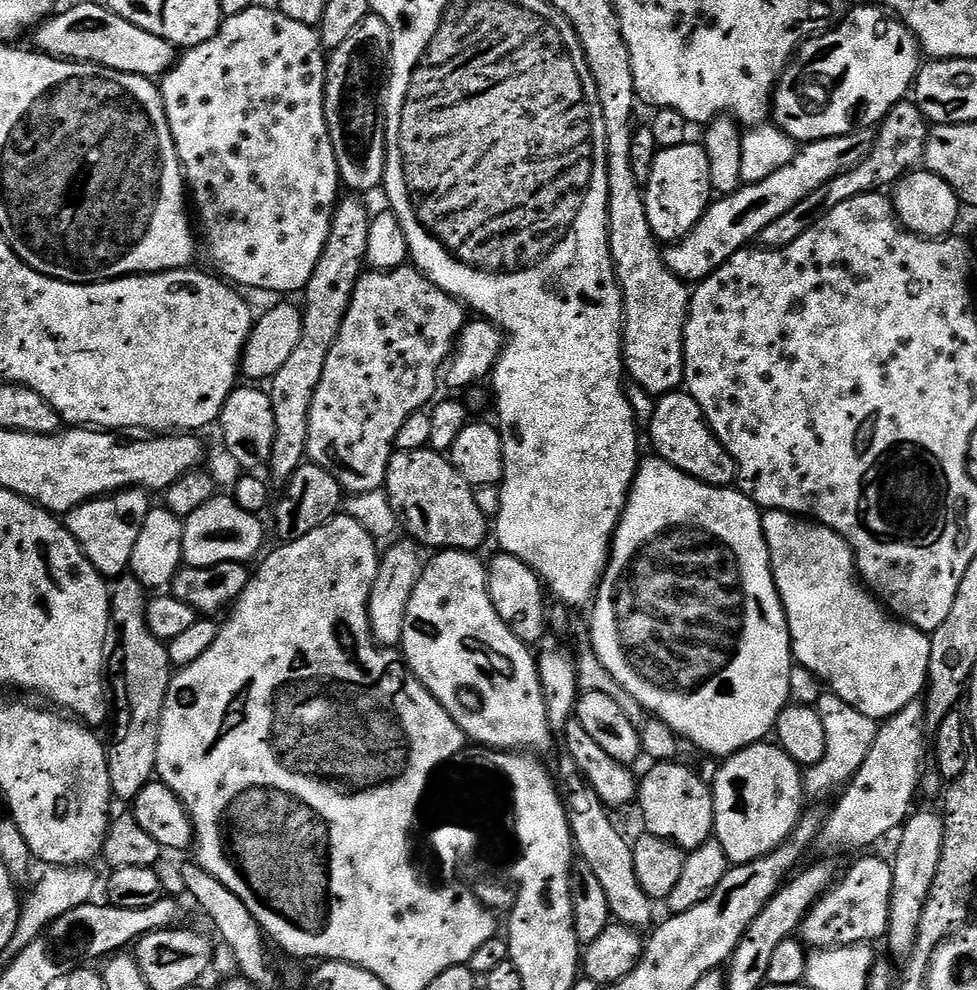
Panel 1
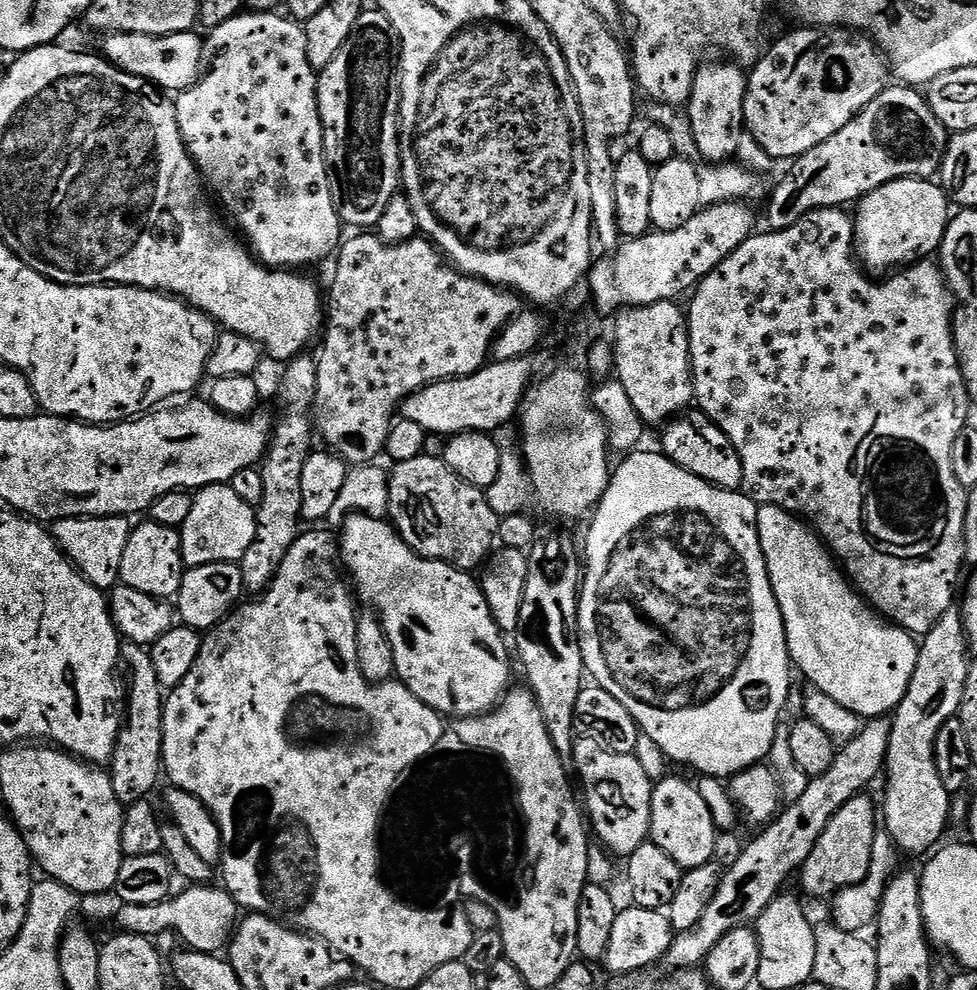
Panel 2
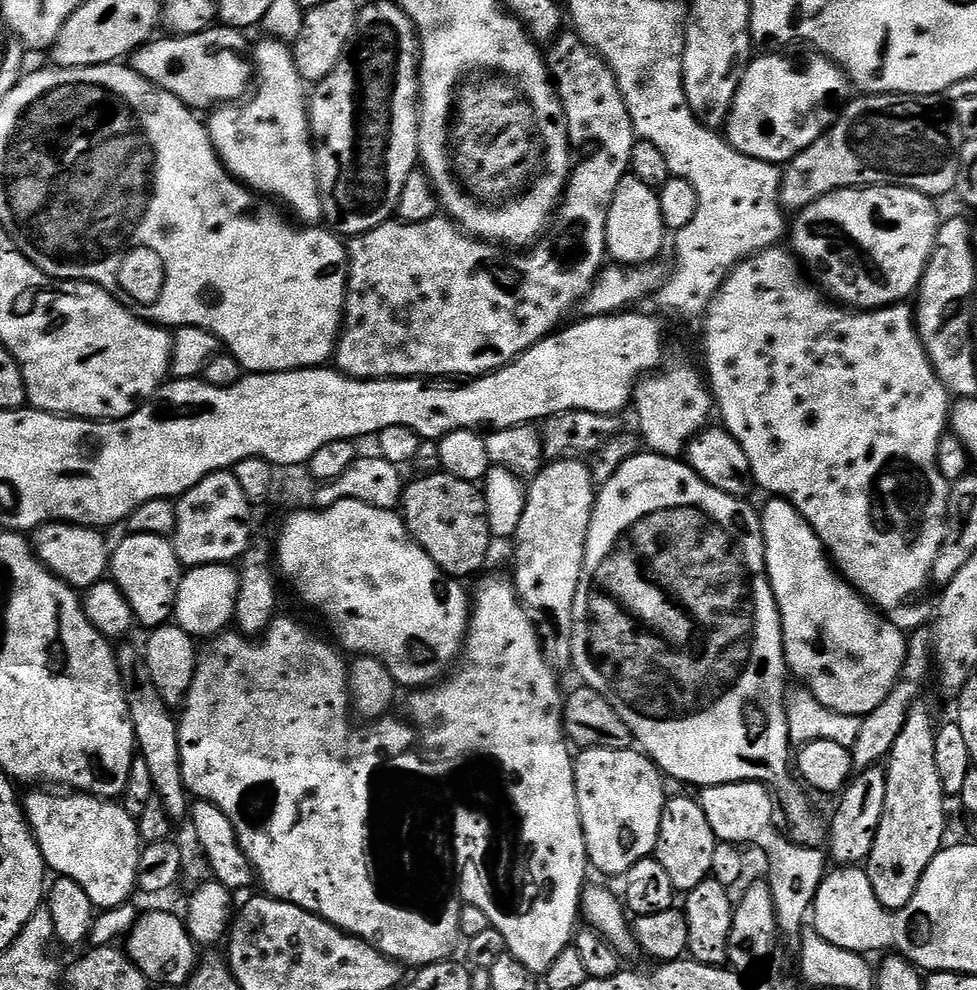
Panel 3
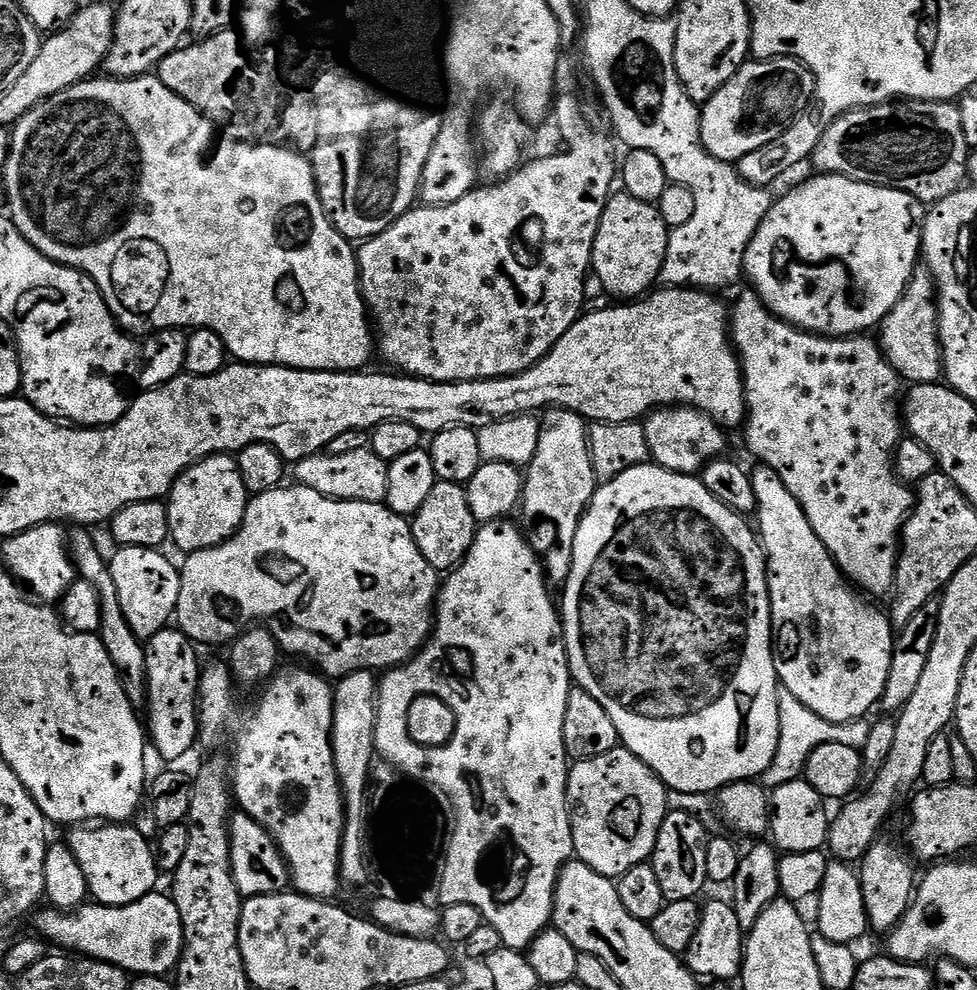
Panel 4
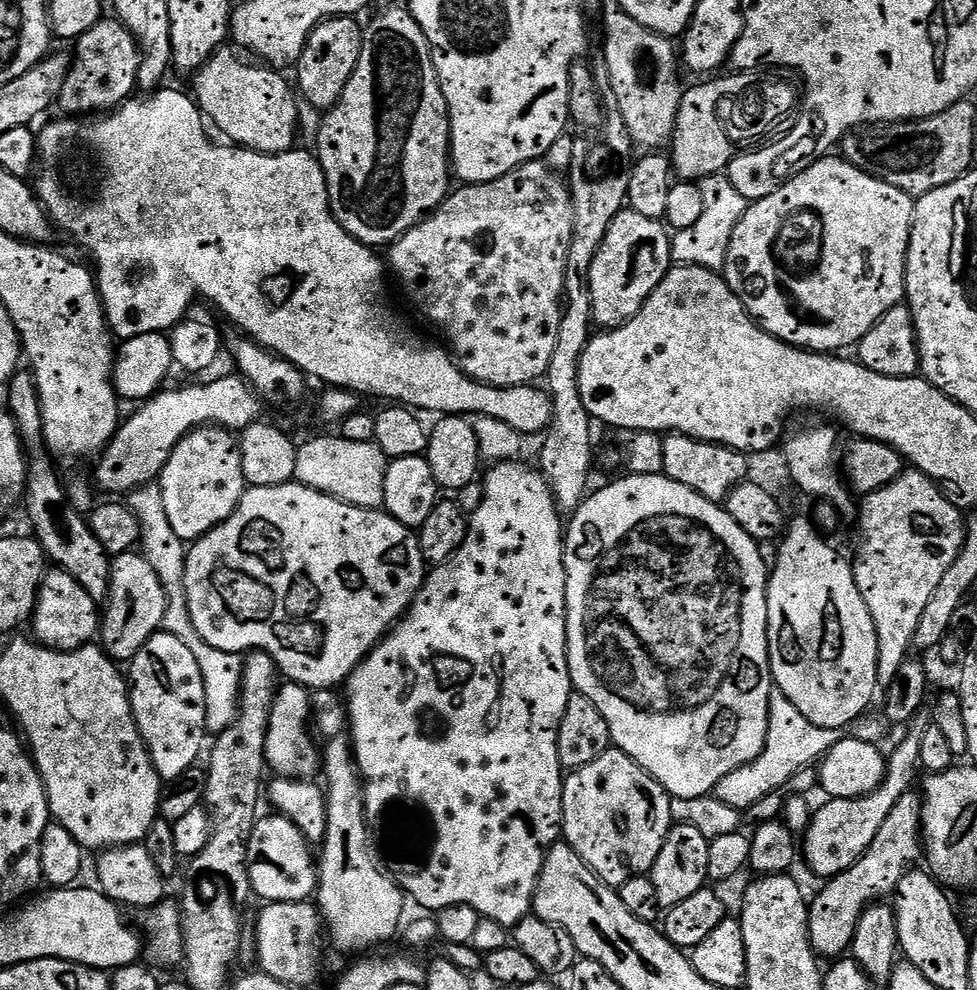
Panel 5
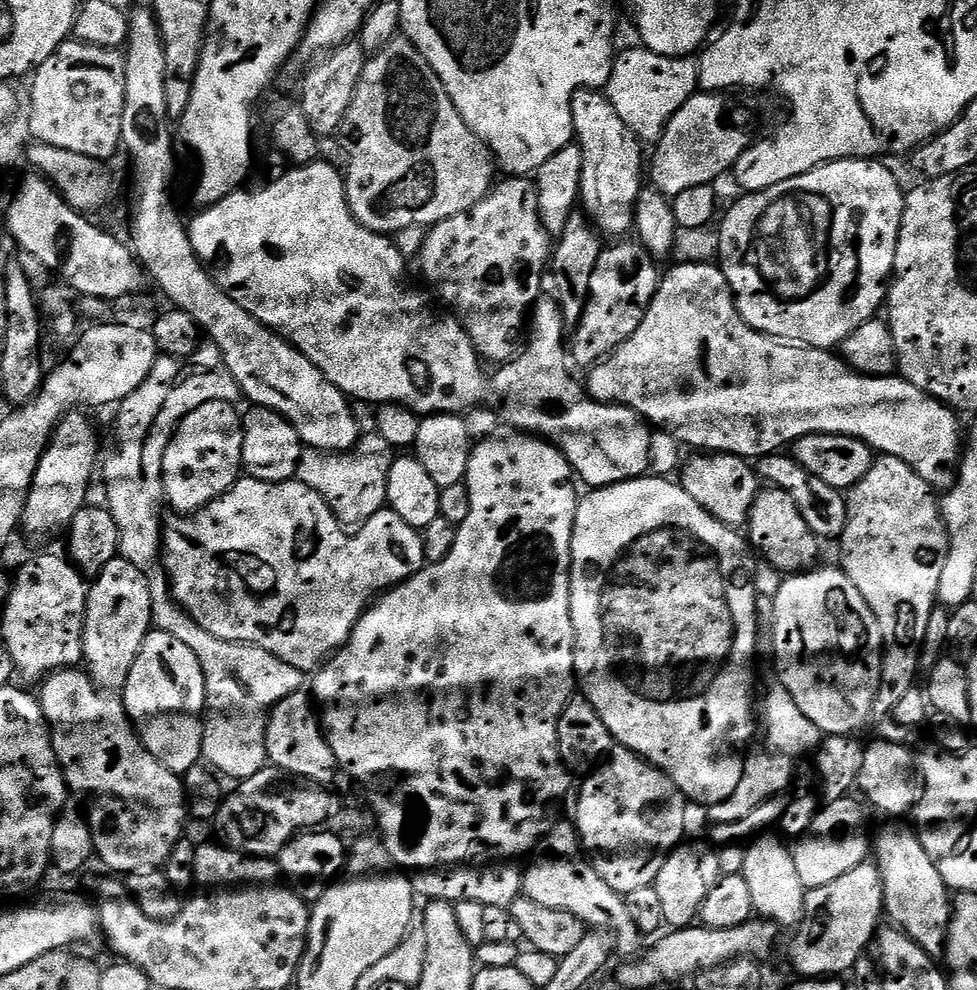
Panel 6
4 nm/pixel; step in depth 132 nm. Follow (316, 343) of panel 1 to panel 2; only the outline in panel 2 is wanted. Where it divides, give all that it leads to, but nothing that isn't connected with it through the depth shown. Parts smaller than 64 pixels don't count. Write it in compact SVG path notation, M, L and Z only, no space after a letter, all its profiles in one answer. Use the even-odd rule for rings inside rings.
M301 354L287 361L284 381L280 384L280 400L288 409L275 417L272 426L272 439L268 450L259 465L262 474L262 502L256 509L256 533L250 550L238 562L240 577L244 583L243 591L263 594L276 571L282 566L290 546L294 546L296 537L302 532L302 470L307 459L314 451L314 420L308 417L308 407L317 403L316 399L316 362L315 355Z

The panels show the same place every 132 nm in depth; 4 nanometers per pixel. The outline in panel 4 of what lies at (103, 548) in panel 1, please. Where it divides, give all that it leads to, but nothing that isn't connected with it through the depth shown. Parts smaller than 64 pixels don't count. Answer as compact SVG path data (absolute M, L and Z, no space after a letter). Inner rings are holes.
M56 522L39 524L30 530L19 532L17 536L7 537L3 541L5 560L3 563L8 571L16 577L21 585L27 586L30 592L30 587L32 587L31 595L39 603L49 606L63 601L70 586L78 579L70 551L69 533L63 532L60 528L63 527Z

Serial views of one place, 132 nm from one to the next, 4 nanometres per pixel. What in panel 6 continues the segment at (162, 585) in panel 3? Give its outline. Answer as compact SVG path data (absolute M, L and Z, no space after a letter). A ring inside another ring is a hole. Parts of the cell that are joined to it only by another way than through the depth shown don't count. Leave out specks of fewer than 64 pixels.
M117 558L110 561L91 581L84 615L83 663L97 688L124 689L130 670L151 631L150 588L146 578L141 570L126 560Z

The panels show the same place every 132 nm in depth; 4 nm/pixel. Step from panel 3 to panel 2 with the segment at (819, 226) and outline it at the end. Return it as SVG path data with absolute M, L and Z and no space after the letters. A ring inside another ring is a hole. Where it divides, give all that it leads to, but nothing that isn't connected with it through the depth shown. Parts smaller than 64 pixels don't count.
M931 179L895 180L878 186L878 190L863 196L854 208L856 255L861 265L869 273L884 274L918 264L939 253L944 232L948 229L948 208L947 192Z

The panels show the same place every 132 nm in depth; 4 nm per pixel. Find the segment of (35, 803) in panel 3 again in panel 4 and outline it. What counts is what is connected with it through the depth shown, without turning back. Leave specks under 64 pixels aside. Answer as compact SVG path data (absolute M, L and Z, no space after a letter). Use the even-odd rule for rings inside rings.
M108 822L103 826L76 826L66 837L68 849L78 858L82 874L86 874L88 895L97 904L121 908L138 898L157 891L156 853L153 845L134 826L124 822Z

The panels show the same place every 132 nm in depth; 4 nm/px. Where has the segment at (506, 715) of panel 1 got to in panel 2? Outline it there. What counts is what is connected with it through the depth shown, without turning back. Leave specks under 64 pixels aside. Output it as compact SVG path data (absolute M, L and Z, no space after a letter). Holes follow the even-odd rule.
M359 514L349 516L339 529L338 543L340 545L340 558L347 575L350 577L351 583L354 585L355 595L359 597L363 603L365 600L368 606L375 609L379 615L380 623L384 625L384 633L390 642L390 646L394 650L394 666L396 667L396 676L400 683L407 686L419 700L426 702L426 706L430 706L434 711L440 713L440 715L445 718L451 718L451 716L456 716L455 718L467 718L470 716L482 716L491 712L492 709L504 699L506 693L509 691L510 685L513 683L511 680L514 660L510 655L509 641L508 644L504 641L507 640L505 633L500 631L499 626L497 626L495 622L495 618L492 617L490 606L487 604L477 577L473 575L471 571L463 568L455 568L454 566L443 564L437 560L428 560L425 556L418 556L416 551L402 539L395 527L393 527L387 519L378 516L361 516Z

